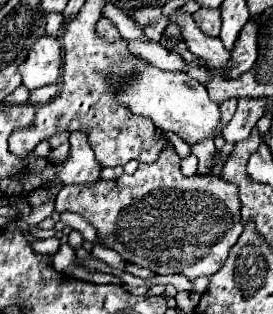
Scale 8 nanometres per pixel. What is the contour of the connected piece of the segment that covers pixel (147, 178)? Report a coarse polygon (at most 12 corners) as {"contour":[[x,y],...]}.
{"contour":[[173,148],[55,208],[155,274],[211,276],[243,232],[237,186]]}

